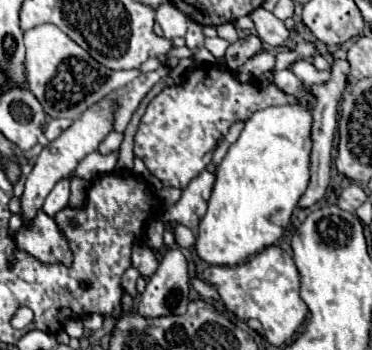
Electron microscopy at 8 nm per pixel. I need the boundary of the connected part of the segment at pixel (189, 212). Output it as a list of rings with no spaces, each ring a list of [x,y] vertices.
[[[203,171],[199,177],[195,177],[183,189],[183,195],[181,195],[181,199],[175,205],[163,209],[161,219],[185,225],[185,227],[189,227],[195,233],[201,217],[207,211],[207,201],[209,201],[213,183],[215,183],[215,173],[205,173]]]

